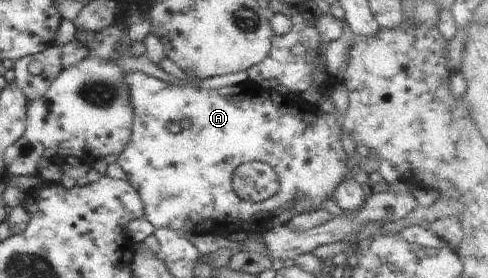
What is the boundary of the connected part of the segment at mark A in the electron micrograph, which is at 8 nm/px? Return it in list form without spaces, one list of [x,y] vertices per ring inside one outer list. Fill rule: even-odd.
[[[142,72],[126,73],[126,81],[129,85],[130,103],[134,112],[134,119],[131,138],[116,163],[125,172],[128,183],[139,193],[145,210],[143,218],[156,229],[169,228],[177,230],[179,233],[183,230],[193,229],[195,232],[228,237],[230,234],[240,232],[247,234],[247,221],[250,221],[258,223],[262,229],[266,230],[270,223],[285,224],[286,221],[291,220],[298,214],[319,210],[323,207],[321,205],[323,201],[331,200],[332,194],[338,185],[352,176],[346,167],[348,157],[339,138],[341,132],[339,123],[335,121],[331,114],[324,113],[317,106],[293,105],[293,103],[288,103],[285,97],[279,95],[275,90],[263,88],[259,84],[250,81],[217,90],[190,87],[189,85],[171,85],[171,83],[165,83],[161,79],[156,79]],[[248,162],[264,162],[273,167],[279,177],[279,194],[259,203],[245,202],[235,194],[232,183],[233,173],[238,166]]]

